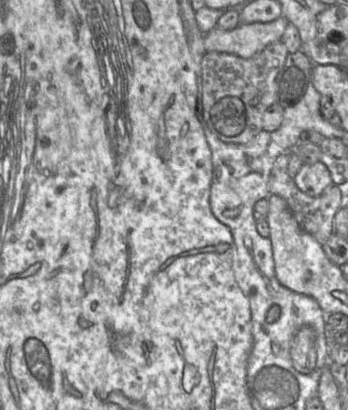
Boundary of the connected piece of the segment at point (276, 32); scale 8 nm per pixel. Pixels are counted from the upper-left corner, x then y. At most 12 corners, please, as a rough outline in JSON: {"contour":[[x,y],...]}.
{"contour":[[288,20],[215,27],[206,52],[251,58],[281,40]]}

